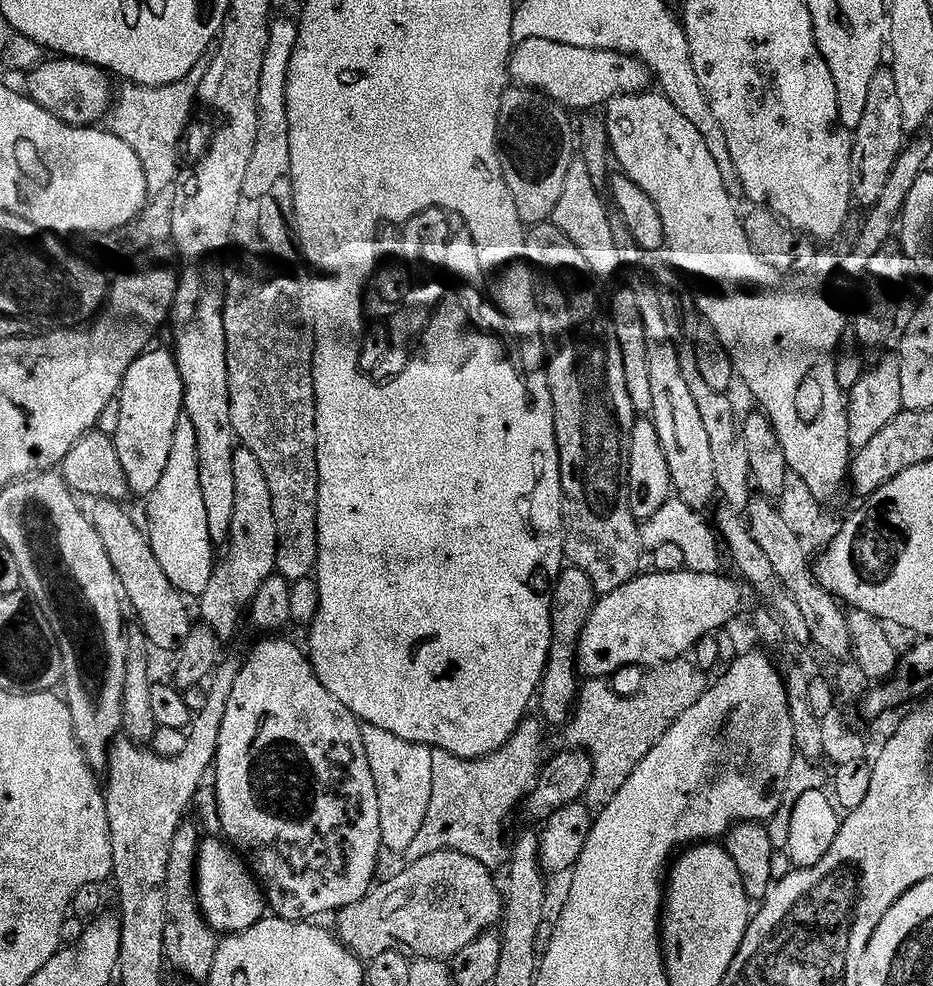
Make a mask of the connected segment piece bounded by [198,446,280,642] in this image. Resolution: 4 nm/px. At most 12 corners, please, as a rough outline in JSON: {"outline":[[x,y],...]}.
{"outline":[[240,446],[228,557],[198,597],[232,640],[276,572],[278,526],[262,462]]}

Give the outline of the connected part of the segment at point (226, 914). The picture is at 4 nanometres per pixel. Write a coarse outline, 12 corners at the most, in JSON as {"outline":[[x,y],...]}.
{"outline":[[200,841],[196,897],[213,932],[265,919],[266,897],[241,853]]}

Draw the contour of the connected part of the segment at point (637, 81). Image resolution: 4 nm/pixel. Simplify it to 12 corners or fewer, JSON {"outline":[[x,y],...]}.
{"outline":[[519,41],[511,79],[575,108],[649,91],[625,52]]}

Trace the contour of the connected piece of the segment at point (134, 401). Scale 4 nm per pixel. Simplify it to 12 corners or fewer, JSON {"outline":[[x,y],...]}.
{"outline":[[171,351],[126,370],[114,439],[128,491],[166,474],[184,383]]}

